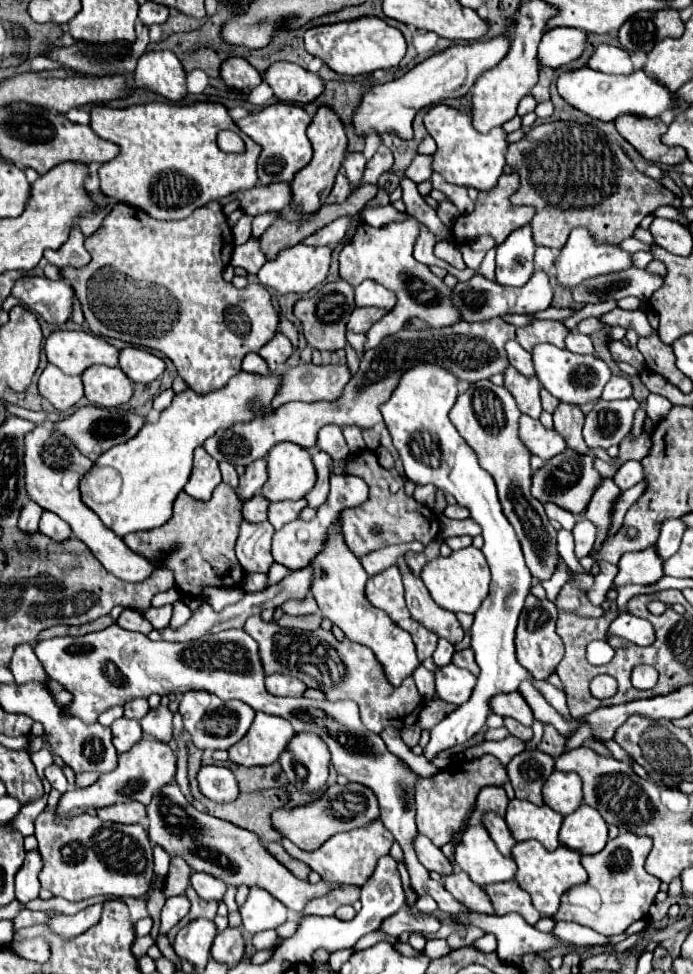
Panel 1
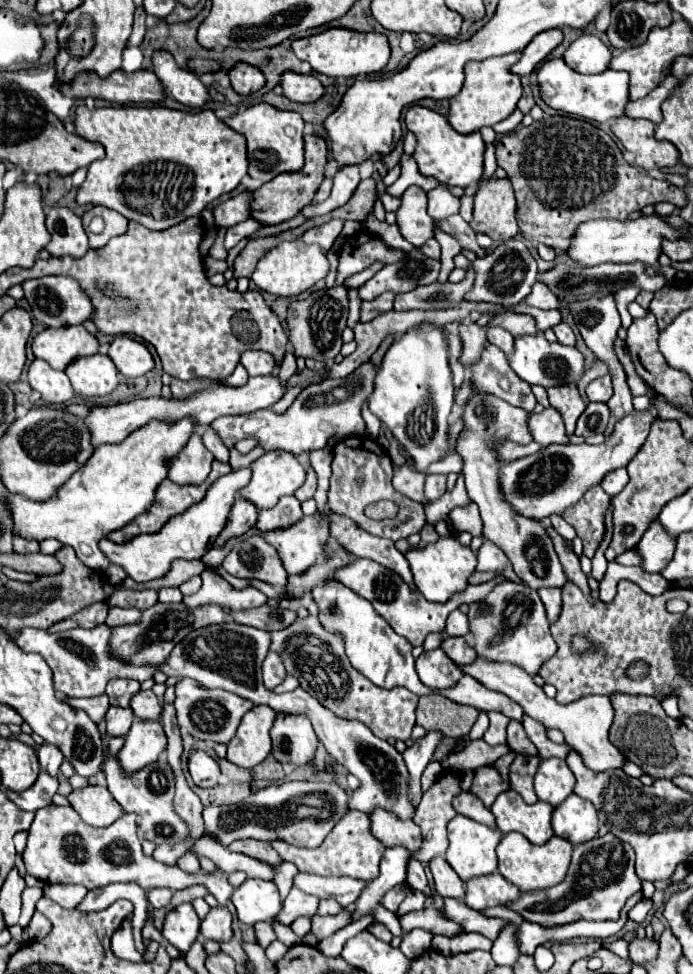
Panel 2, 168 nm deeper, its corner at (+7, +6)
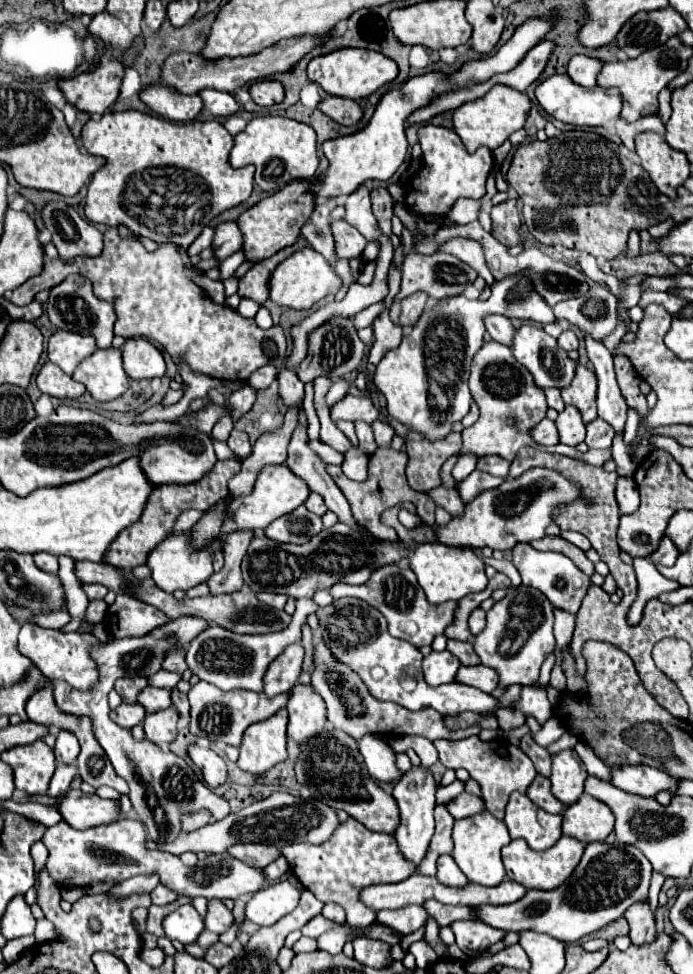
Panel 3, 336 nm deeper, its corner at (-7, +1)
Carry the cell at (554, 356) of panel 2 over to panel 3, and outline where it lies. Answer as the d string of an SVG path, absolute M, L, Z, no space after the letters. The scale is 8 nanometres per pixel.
M524 323L516 329L512 353L518 359L518 363L522 363L532 373L534 383L540 389L548 389L548 387L564 389L564 387L568 387L570 381L574 379L574 373L576 373L576 367L578 367L578 361L570 359L568 353L556 343L554 337L550 337L548 333L544 333L542 327L532 325L532 323Z

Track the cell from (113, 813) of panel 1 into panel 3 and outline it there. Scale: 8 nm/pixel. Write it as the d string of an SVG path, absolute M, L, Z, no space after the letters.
M70 789L62 803L58 805L66 823L74 829L88 829L98 825L108 825L122 819L122 807L118 801L102 799L98 795L86 795L80 789Z

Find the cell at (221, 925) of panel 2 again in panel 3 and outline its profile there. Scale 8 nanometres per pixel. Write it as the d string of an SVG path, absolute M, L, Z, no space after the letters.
M210 899L208 901L208 915L206 915L204 923L206 923L208 931L222 935L222 933L226 933L232 927L234 915L232 915L232 911L222 901Z

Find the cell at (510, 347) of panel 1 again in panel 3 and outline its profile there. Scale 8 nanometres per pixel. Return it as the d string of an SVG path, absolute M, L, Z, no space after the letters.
M488 315L488 317L486 317L486 331L492 335L494 341L510 347L512 341L514 341L514 331L516 331L516 327L512 325L512 321L510 321L508 317Z

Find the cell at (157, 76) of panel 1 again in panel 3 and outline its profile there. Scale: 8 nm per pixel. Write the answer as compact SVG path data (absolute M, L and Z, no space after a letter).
M206 89L206 91L200 91L198 95L204 101L204 109L210 111L212 115L216 115L216 117L238 113L238 105L236 105L236 101L234 101L234 97L230 93Z

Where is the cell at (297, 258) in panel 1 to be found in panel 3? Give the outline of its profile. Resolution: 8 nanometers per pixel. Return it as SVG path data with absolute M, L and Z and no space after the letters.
M304 247L284 259L270 277L270 299L278 305L292 307L292 309L310 309L314 303L324 299L328 293L338 291L342 287L340 275L334 271L330 263L312 247Z

